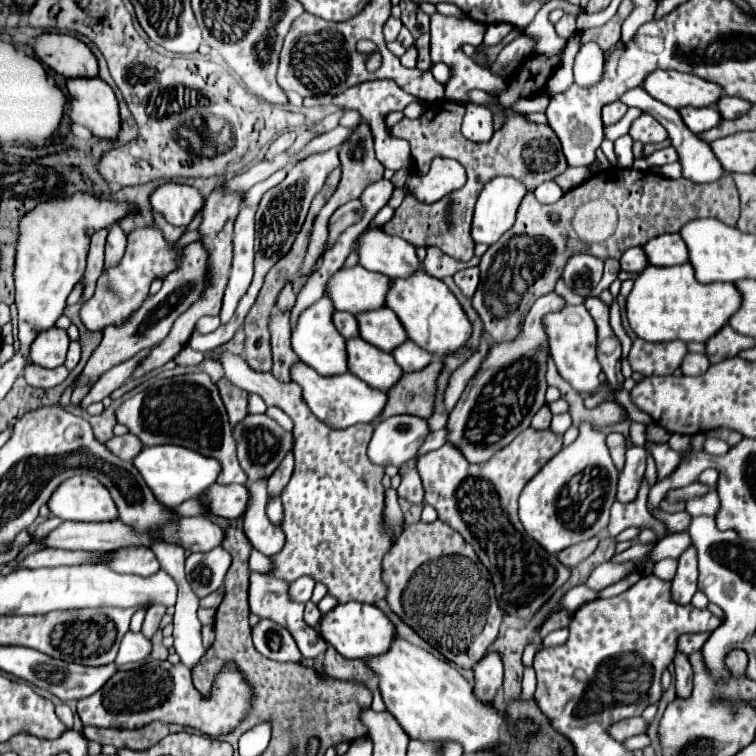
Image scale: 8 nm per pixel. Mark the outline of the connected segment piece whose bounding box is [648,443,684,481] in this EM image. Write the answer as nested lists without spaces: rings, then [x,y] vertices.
[[[650,443],[648,449],[650,449],[650,453],[652,453],[654,461],[656,461],[656,469],[658,469],[658,479],[656,481],[662,481],[662,479],[670,477],[678,469],[678,465],[682,463],[682,459],[684,459],[682,453],[670,449],[666,443],[664,445]]]

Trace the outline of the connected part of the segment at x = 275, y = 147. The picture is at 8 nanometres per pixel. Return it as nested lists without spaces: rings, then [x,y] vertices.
[[[290,131],[290,133],[284,133],[284,135],[280,135],[272,145],[270,145],[270,149],[268,149],[268,153],[266,153],[266,161],[272,161],[276,155],[280,155],[280,153],[284,153],[290,145],[292,145],[292,141],[294,141],[294,137],[296,137],[296,133],[294,131]]]

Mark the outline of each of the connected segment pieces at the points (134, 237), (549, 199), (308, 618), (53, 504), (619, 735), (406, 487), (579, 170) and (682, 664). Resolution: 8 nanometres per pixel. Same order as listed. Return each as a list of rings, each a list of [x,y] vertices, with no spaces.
[[[154,227],[134,229],[128,235],[128,247],[126,247],[122,261],[116,267],[110,267],[108,271],[104,271],[100,275],[98,285],[96,285],[96,293],[92,295],[90,301],[84,303],[84,307],[80,311],[82,323],[90,331],[122,323],[134,309],[138,309],[142,299],[148,295],[152,279],[164,277],[170,269],[176,267],[178,251],[172,251],[172,247],[174,245],[162,237],[160,229],[154,229]]]
[[[546,181],[534,191],[534,195],[540,203],[554,203],[563,194],[562,189],[554,181]]]
[[[308,601],[306,603],[306,609],[304,609],[304,621],[310,625],[310,627],[318,627],[318,621],[322,619],[322,613],[320,613],[320,609],[312,603],[312,601]]]
[[[76,475],[64,481],[48,503],[52,515],[62,521],[116,521],[118,507],[114,505],[110,491],[88,475]]]
[[[630,717],[630,719],[622,719],[622,721],[616,721],[614,725],[610,725],[608,729],[610,737],[614,737],[616,741],[624,741],[632,735],[638,735],[638,733],[646,733],[646,721],[642,717]]]
[[[412,459],[400,467],[402,483],[398,487],[398,495],[410,503],[424,503],[424,487],[422,487],[420,475],[414,469],[414,465],[416,465],[416,459]]]
[[[569,167],[568,171],[564,171],[560,177],[556,177],[556,183],[564,189],[570,191],[589,179],[592,174],[587,167]]]
[[[678,651],[674,657],[674,667],[676,667],[676,695],[688,697],[692,691],[692,665],[688,661],[688,655]]]

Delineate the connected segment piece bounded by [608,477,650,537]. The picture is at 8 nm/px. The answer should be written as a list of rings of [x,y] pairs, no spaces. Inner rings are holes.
[[[644,477],[638,489],[638,495],[632,503],[614,503],[612,505],[612,515],[610,515],[610,523],[608,523],[608,537],[616,537],[618,533],[622,533],[628,527],[648,527],[650,521],[650,513],[646,509],[646,499],[648,499],[648,479]]]

